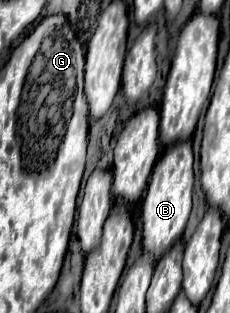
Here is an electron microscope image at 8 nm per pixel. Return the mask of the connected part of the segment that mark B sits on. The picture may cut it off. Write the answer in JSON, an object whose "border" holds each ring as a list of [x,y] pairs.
{"border":[[[177,144],[177,148],[167,148],[159,158],[157,168],[153,168],[153,176],[143,198],[143,248],[157,262],[165,252],[173,248],[175,242],[181,240],[191,206],[193,206],[193,148],[191,144]]]}

